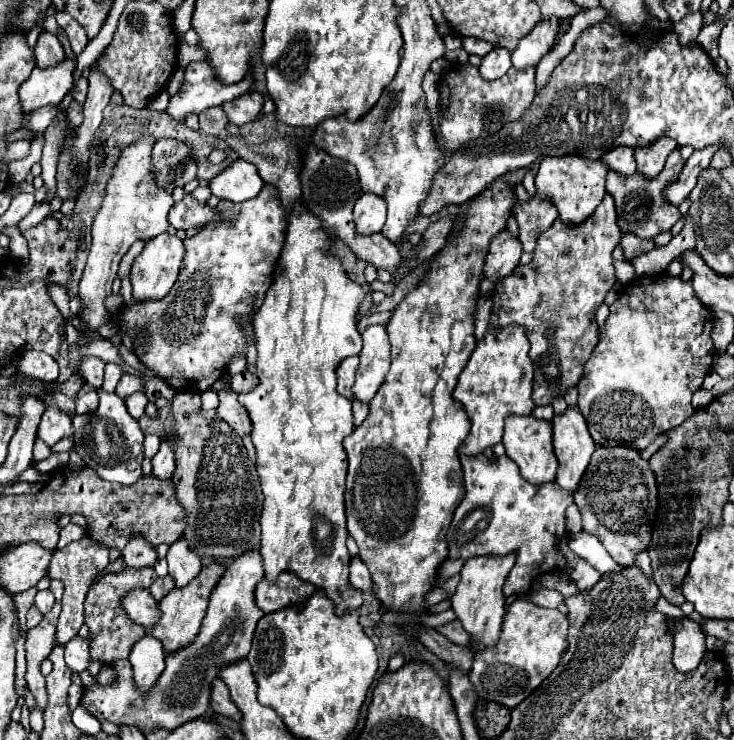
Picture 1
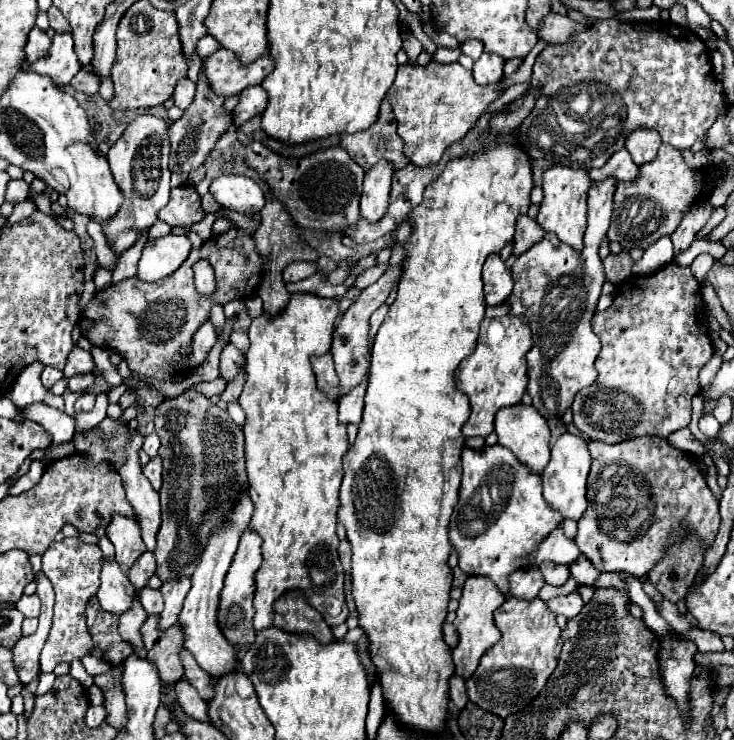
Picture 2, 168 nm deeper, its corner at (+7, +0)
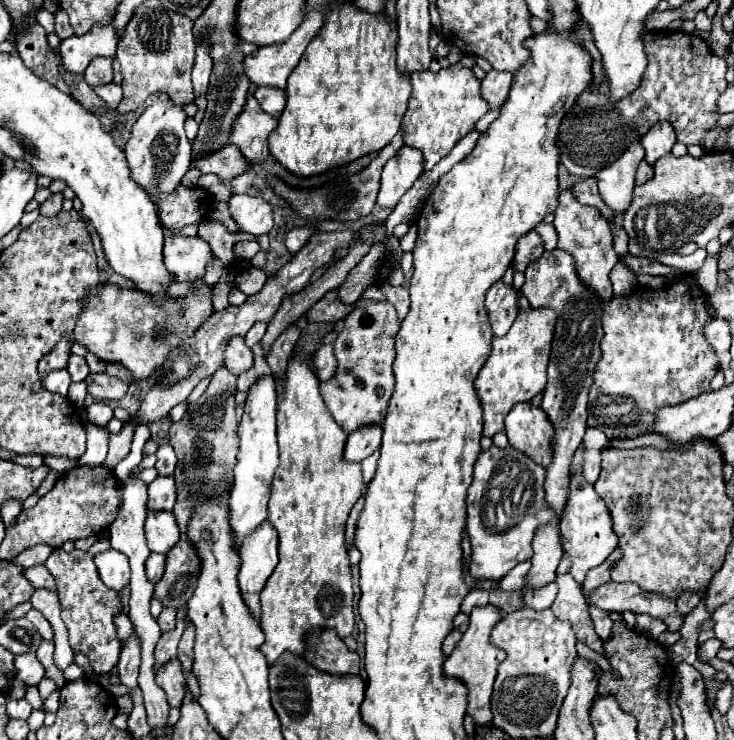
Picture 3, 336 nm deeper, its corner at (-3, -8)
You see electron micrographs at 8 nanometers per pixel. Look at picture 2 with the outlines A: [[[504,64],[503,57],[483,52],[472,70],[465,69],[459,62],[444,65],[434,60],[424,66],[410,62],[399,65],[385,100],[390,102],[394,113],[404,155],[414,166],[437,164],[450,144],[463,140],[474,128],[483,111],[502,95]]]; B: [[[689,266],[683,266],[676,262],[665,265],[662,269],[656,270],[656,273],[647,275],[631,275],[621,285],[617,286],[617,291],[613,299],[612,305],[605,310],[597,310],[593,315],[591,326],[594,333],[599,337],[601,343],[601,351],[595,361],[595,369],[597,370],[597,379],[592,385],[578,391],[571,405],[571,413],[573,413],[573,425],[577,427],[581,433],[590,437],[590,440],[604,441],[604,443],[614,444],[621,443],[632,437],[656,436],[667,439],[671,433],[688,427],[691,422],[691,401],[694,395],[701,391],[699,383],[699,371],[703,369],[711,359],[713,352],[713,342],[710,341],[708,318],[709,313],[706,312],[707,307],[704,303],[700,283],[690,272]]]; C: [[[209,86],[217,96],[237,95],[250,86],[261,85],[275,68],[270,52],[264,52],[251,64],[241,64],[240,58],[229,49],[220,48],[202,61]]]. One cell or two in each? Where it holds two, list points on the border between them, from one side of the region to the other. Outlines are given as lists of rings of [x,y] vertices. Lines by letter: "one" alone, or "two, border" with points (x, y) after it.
A: two, border (471, 70), (473, 78), (479, 84), (501, 83)
B: one
C: one

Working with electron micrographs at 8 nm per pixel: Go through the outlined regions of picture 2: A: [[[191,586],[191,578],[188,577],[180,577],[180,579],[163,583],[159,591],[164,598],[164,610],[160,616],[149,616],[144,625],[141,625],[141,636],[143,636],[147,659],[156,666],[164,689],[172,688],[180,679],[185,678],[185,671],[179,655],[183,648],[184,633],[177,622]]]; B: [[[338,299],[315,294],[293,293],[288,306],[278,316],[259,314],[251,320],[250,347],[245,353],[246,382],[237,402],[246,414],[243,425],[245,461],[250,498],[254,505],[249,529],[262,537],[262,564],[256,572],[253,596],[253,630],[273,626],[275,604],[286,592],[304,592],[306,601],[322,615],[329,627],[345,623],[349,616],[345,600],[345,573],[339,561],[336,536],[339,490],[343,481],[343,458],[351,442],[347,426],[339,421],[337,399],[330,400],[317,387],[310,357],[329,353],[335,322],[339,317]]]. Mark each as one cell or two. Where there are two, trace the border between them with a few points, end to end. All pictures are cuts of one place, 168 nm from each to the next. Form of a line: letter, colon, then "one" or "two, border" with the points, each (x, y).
A: two, border (159, 616), (157, 625), (162, 630), (176, 624)
B: one

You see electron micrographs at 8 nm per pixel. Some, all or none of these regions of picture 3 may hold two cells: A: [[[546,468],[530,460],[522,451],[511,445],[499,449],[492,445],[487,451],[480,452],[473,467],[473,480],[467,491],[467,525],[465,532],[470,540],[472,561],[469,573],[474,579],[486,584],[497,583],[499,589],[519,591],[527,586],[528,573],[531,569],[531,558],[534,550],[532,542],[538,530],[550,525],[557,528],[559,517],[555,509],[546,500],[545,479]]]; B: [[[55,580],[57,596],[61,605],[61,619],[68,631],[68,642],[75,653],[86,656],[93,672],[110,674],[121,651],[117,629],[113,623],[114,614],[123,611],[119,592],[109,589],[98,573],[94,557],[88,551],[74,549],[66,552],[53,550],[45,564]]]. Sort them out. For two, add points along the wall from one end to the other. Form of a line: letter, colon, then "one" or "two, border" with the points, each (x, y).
A: two, border (530, 560), (527, 559), (515, 565), (498, 583)
B: one

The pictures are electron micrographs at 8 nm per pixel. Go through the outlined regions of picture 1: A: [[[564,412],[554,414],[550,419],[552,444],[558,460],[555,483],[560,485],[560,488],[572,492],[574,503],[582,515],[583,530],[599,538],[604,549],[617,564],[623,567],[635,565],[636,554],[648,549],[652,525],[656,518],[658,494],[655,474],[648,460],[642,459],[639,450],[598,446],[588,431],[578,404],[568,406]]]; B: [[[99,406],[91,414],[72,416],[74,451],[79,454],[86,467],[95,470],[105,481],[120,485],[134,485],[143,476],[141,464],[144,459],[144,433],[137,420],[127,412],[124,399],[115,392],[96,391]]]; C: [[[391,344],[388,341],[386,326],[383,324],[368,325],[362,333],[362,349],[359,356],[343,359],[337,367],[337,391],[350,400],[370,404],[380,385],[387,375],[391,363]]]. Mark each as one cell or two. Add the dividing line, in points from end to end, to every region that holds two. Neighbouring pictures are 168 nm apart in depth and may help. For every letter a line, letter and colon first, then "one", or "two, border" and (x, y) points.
A: two, border (598, 446), (590, 456), (589, 462), (574, 492)
B: one
C: two, border (359, 356), (355, 380), (351, 387), (356, 399)

